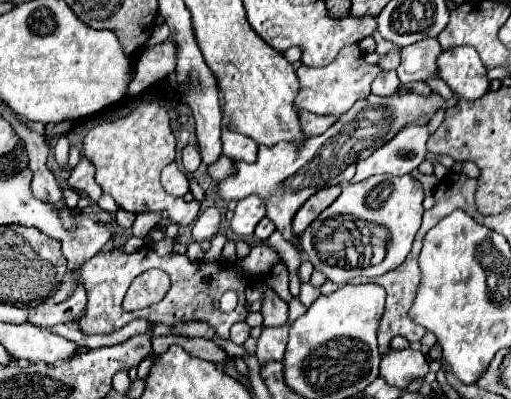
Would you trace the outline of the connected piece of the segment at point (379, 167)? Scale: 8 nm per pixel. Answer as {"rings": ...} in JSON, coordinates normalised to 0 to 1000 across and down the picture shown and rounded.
{"rings":[[[796,316],[765,356],[734,376],[718,401],[699,406],[699,436],[687,446],[691,461],[718,451],[734,436],[793,441],[808,431],[836,386],[836,316]]]}

